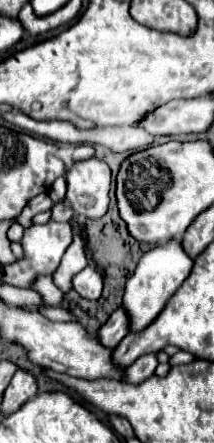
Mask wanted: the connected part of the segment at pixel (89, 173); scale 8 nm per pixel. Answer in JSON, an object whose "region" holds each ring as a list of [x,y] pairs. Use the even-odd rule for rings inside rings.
{"region":[[[99,158],[73,162],[65,172],[67,200],[77,216],[101,218],[109,206],[111,170]]]}

